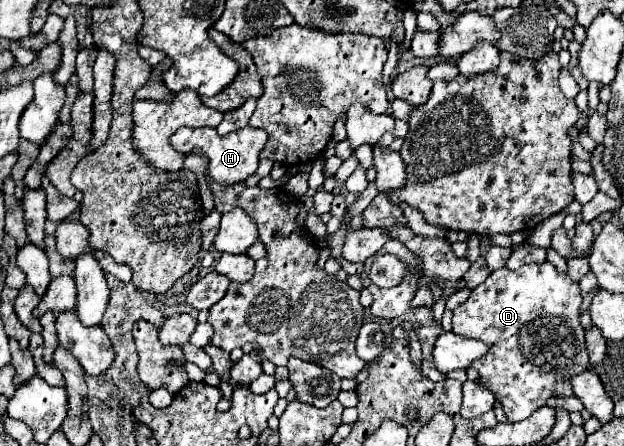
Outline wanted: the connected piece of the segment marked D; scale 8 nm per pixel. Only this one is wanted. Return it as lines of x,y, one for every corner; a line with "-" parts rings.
544,262
528,264
518,270
500,268
492,272
486,278
486,282
474,288
470,298
454,310
452,332
466,338
482,340
490,346
490,352
476,360
472,366
480,372
480,384
484,384
496,394
510,422
526,420
532,412
546,406
548,398
574,396
570,378
590,368
584,344
584,328
580,324
580,304
580,286
572,282
568,276
558,274
550,262

